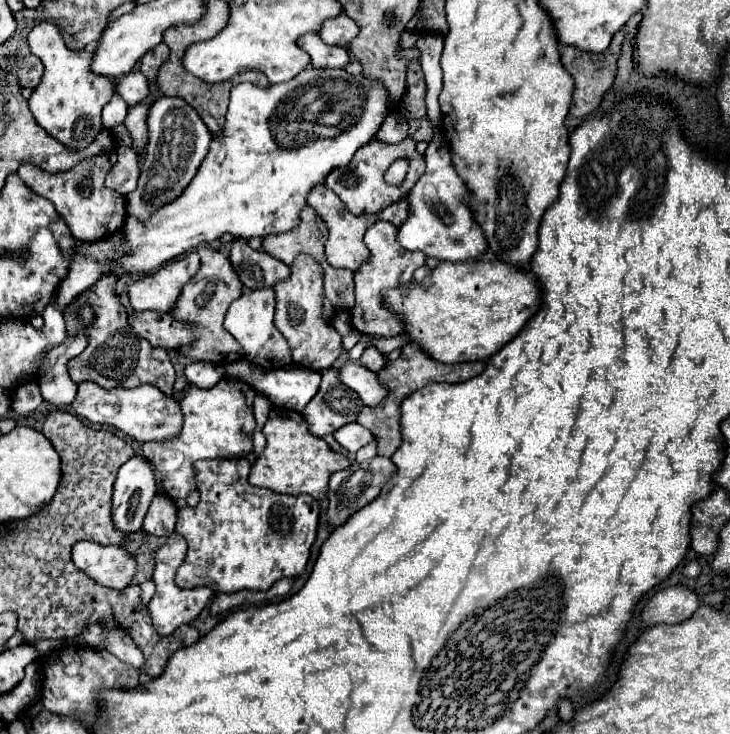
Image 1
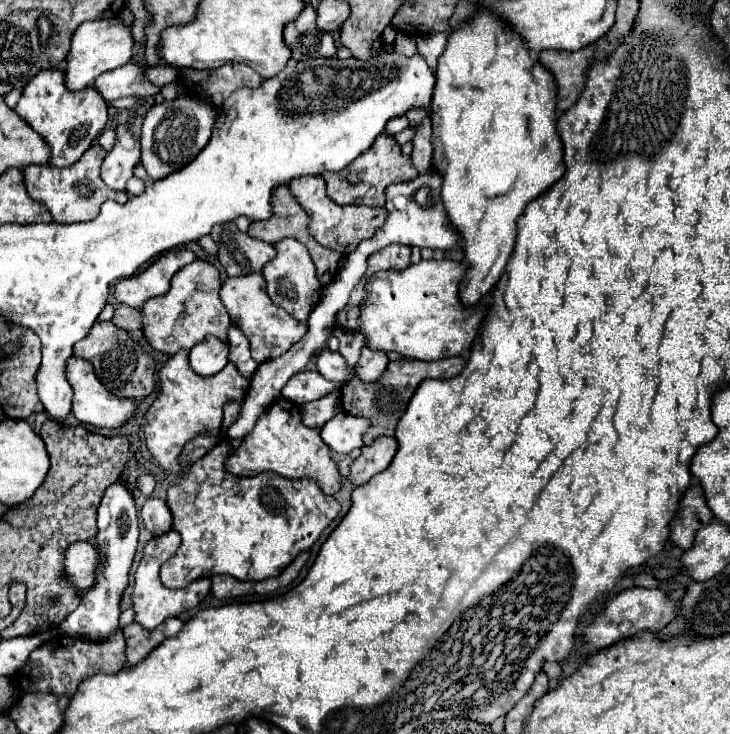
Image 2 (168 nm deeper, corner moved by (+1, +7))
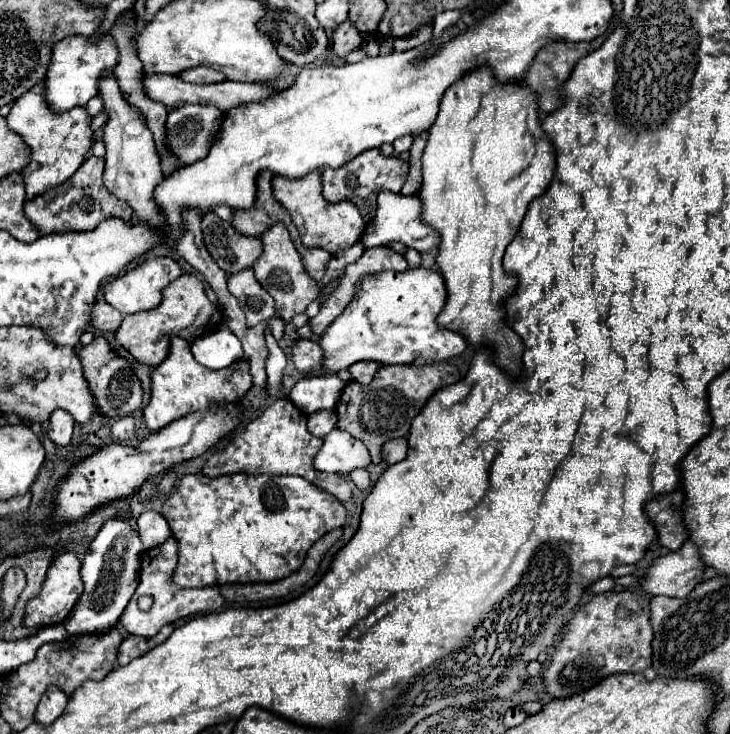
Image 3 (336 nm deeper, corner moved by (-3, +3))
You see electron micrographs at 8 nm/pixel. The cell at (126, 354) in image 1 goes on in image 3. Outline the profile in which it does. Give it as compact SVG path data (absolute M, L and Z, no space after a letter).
M98 335L90 345L82 345L78 351L78 357L84 367L84 377L90 383L90 391L98 399L96 405L102 415L112 417L112 419L122 419L142 407L144 389L142 389L140 379L136 377L136 373L128 361L120 361L118 353L112 349L112 345L106 337Z

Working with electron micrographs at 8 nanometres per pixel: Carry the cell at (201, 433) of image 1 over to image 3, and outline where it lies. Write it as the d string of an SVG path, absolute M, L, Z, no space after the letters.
M172 339L168 357L152 371L152 399L144 407L144 423L150 433L156 433L164 429L168 423L182 419L184 415L190 415L200 409L216 409L224 403L238 401L246 395L246 391L252 385L252 377L248 373L248 361L236 361L234 365L226 369L206 369L200 363L196 363L190 343L186 339Z

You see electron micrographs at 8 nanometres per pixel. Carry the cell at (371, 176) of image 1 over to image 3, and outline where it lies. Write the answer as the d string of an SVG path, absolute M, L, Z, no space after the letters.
M368 149L362 155L358 155L354 161L350 161L348 165L340 167L340 169L326 169L322 173L322 181L324 181L324 199L330 203L340 203L340 201L352 201L358 205L362 217L366 221L370 221L374 217L376 211L376 195L380 191L394 191L400 193L404 187L404 179L408 175L408 163L398 159L398 157L384 157L380 153L380 149Z

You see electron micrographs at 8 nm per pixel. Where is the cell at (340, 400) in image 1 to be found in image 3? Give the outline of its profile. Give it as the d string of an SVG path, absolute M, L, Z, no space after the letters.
M316 411L308 415L308 431L316 437L324 437L336 427L336 413L334 411Z

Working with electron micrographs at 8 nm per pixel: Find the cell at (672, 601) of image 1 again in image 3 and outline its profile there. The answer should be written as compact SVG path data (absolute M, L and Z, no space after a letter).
M632 591L600 593L574 615L564 631L564 639L558 645L548 671L542 675L546 691L552 697L558 699L576 695L594 687L606 675L620 671L644 671L652 663L652 623L648 597L632 595Z

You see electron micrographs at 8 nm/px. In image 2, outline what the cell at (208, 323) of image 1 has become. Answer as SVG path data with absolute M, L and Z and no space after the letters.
M196 259L194 263L190 263L188 267L182 267L174 277L172 277L172 287L166 295L162 297L154 297L154 299L148 299L140 313L142 313L142 333L146 337L146 341L150 343L150 347L154 351L160 351L160 353L166 353L166 355L174 355L178 349L186 349L190 351L196 343L204 341L206 335L214 335L218 339L228 339L226 331L230 327L230 317L228 317L228 311L226 307L222 305L220 297L218 297L218 291L220 291L220 273L216 267L212 267L210 263L206 261L200 261Z

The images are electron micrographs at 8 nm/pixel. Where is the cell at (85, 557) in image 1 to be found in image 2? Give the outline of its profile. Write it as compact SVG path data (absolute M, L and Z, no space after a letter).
M88 541L72 543L66 549L66 557L64 557L66 579L78 591L86 591L94 583L96 563L100 563L100 555L96 555L96 549Z

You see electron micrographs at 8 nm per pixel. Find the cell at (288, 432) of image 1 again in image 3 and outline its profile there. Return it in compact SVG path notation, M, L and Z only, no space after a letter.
M276 399L272 401L264 411L256 415L250 423L236 429L230 443L210 455L206 461L202 473L208 477L220 477L220 475L232 475L232 473L268 473L268 475L300 475L314 483L316 487L328 491L342 503L346 503L352 497L352 489L342 475L336 473L322 473L314 469L314 457L322 447L322 439L314 437L306 429L306 415L296 409L296 405L290 399Z

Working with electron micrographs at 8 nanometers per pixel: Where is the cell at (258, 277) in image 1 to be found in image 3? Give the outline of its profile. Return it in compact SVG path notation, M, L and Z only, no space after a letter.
M216 213L204 215L202 233L210 255L228 275L250 269L264 253L260 239L240 235L228 221L222 221Z

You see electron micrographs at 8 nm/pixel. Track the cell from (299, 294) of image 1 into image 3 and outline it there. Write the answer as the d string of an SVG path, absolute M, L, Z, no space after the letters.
M274 225L270 227L262 237L264 243L264 253L262 257L254 263L254 273L256 279L260 281L260 285L274 297L276 301L276 311L284 321L292 321L296 315L306 313L306 307L318 297L320 289L318 283L304 271L304 261L302 255L296 251L290 233L284 225Z

